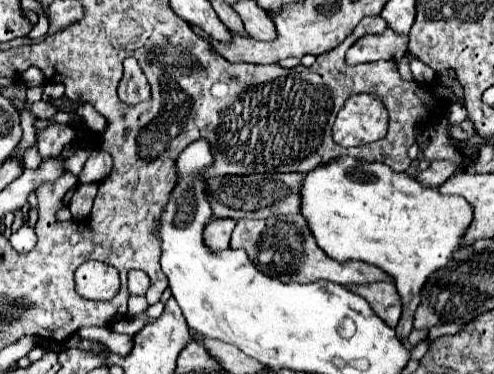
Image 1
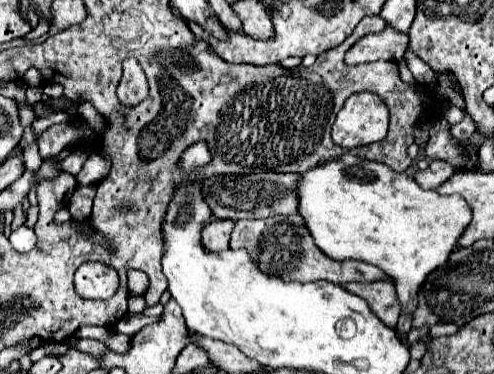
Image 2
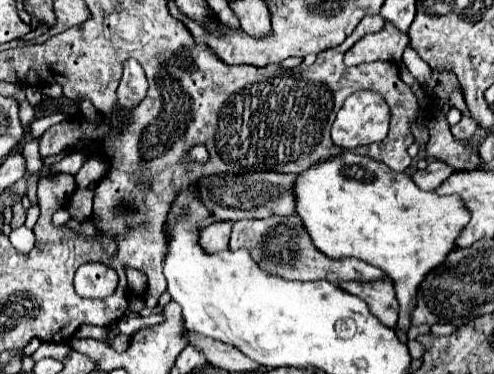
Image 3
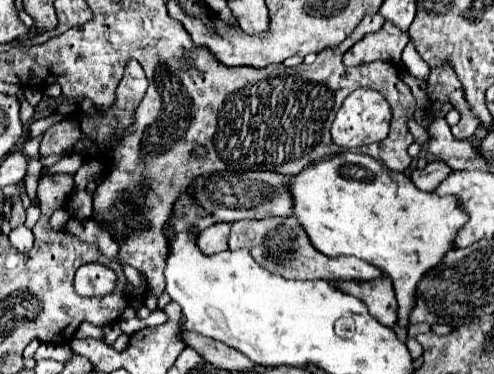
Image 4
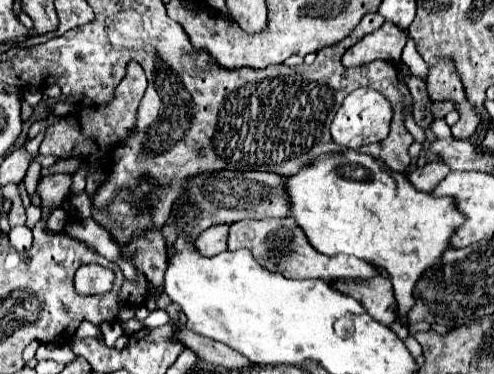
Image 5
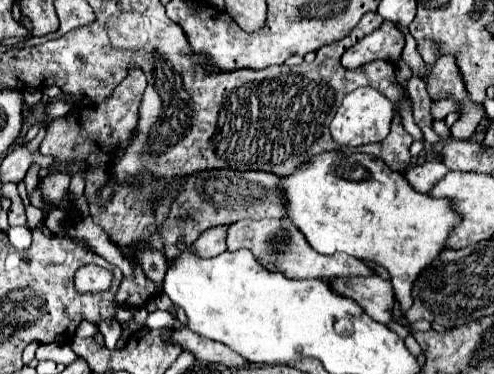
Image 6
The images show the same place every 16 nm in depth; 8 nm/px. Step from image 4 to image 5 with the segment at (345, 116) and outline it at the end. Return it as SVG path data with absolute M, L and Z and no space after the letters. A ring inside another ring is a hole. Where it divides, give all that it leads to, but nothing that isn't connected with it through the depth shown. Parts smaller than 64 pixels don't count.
M358 88L352 94L348 94L346 100L342 102L342 106L330 126L332 140L342 148L358 148L364 144L382 142L388 136L390 118L392 118L392 108L388 106L388 100L380 92L376 92L372 88Z

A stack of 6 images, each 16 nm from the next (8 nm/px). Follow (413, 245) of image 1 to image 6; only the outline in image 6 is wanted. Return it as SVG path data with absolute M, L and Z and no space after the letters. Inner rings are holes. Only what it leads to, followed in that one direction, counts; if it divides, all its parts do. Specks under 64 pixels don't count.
M358 152L320 154L314 160L300 166L294 174L284 176L280 186L288 202L288 218L292 218L294 224L304 232L308 244L316 252L328 256L344 252L360 260L374 262L376 266L388 270L402 316L406 316L406 308L410 308L412 304L412 284L416 276L420 276L420 272L428 268L428 264L434 264L436 256L440 256L440 252L446 250L446 242L448 236L452 234L452 228L462 220L452 208L452 200L416 192L402 172L390 170L380 158L374 158L370 154Z

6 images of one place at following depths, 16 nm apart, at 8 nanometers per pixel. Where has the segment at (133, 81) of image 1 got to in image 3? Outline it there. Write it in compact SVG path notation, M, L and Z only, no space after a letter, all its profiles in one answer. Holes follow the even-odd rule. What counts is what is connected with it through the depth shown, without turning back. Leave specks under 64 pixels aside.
M128 58L124 62L124 68L126 68L126 74L122 76L118 86L118 104L130 110L146 98L148 82L146 82L142 66L134 58Z

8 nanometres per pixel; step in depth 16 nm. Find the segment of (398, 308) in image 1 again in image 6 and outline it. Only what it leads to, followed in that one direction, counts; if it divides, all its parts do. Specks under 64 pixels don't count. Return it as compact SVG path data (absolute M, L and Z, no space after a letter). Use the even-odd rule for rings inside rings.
M380 276L370 278L334 278L330 280L332 288L344 296L354 298L368 316L372 316L380 324L390 324L394 320L394 290L392 282L384 280Z

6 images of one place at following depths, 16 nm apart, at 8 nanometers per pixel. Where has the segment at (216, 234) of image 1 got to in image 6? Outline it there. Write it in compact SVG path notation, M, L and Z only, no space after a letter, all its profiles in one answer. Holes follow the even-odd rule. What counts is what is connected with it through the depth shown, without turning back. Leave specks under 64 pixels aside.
M228 226L208 228L208 232L202 232L192 246L202 258L218 256L226 250L226 232L228 232Z

